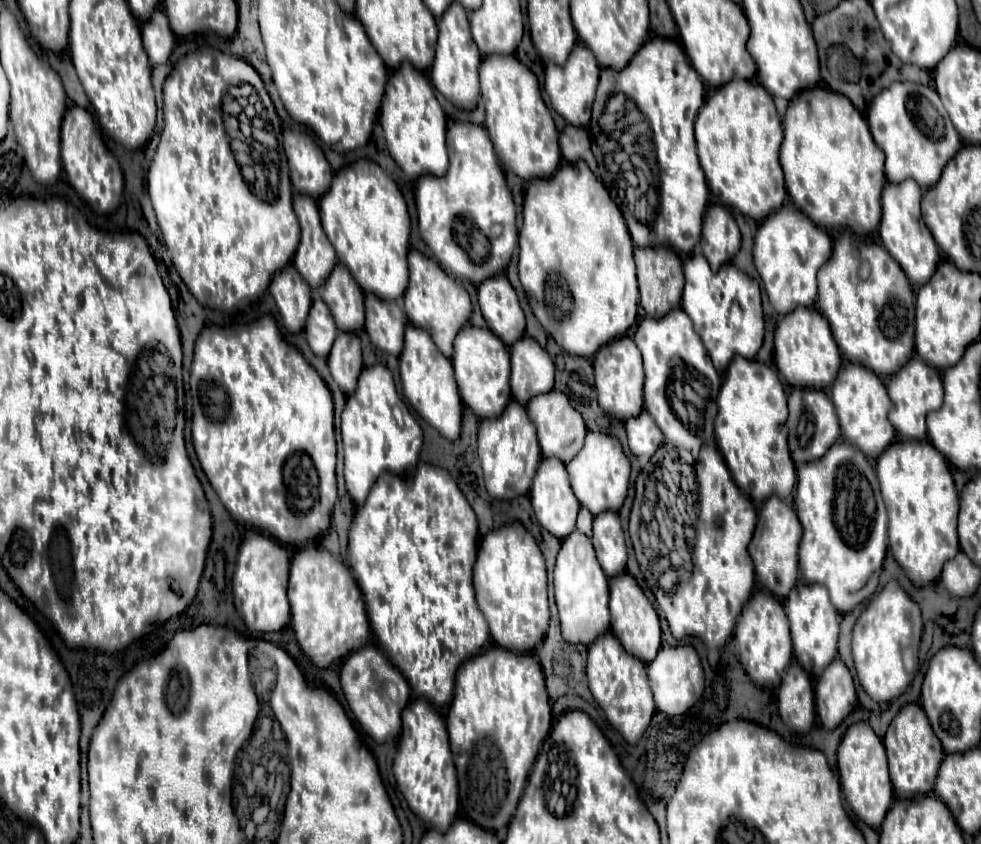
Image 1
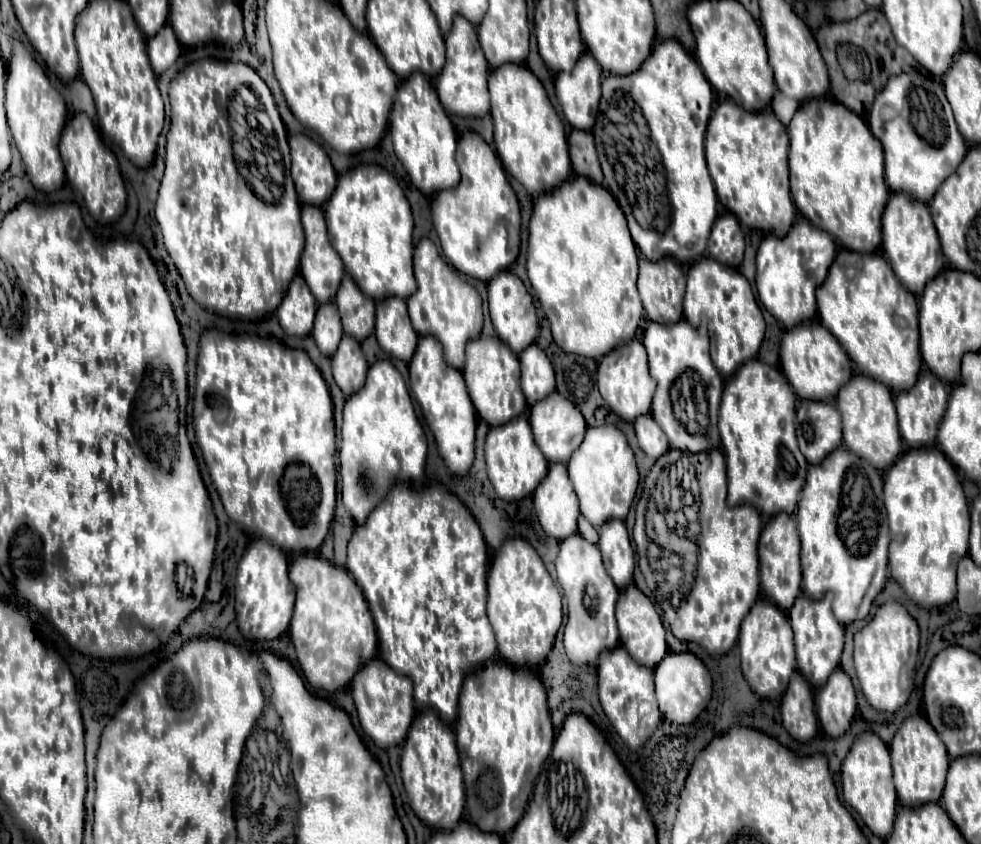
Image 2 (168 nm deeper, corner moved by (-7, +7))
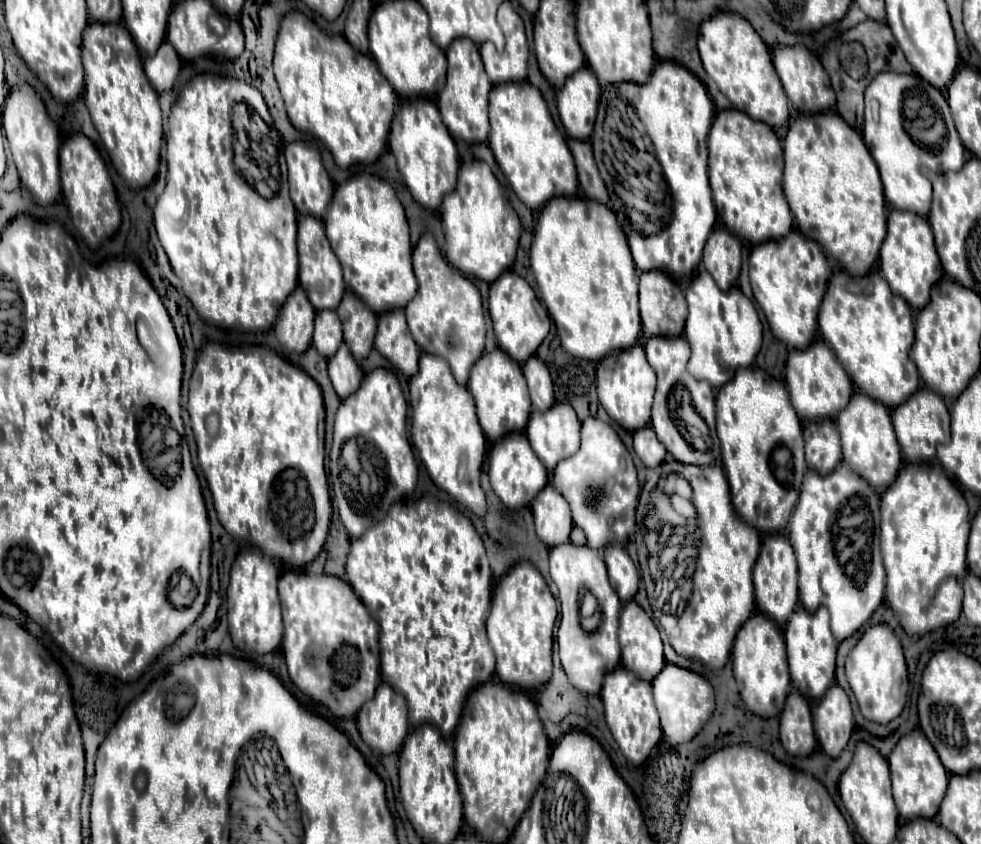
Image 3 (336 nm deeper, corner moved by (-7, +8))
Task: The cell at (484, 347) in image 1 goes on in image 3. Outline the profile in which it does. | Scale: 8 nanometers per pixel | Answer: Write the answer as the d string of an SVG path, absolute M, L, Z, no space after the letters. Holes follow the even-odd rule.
M496 348L494 352L486 352L472 366L468 390L474 396L476 414L488 440L496 442L498 438L504 438L506 434L524 432L526 422L532 414L532 404L526 390L526 380L522 378L522 370L508 354L504 354L500 348Z

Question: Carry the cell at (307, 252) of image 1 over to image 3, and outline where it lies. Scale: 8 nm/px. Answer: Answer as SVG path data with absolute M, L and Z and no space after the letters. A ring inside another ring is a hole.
M300 216L298 218L298 256L300 256L300 286L306 290L312 306L316 310L336 310L338 302L344 294L342 268L338 258L334 256L328 238L322 230L322 222L318 218Z

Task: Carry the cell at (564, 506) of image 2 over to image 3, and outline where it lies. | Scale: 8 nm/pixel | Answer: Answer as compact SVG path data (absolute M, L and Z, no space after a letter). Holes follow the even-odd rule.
M548 484L532 502L532 516L536 536L548 546L560 546L568 542L572 530L572 516L566 498Z

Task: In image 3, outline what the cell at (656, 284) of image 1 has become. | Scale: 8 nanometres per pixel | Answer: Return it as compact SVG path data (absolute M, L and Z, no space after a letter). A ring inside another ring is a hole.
M642 272L638 282L638 298L640 298L640 318L642 318L642 334L646 338L652 336L680 336L684 330L688 306L682 290L676 282L672 282L664 272Z

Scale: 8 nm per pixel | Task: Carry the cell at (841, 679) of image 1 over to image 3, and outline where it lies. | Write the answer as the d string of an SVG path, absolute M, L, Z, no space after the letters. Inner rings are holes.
M834 684L814 706L814 732L822 750L830 758L838 758L854 730L852 706L846 692Z

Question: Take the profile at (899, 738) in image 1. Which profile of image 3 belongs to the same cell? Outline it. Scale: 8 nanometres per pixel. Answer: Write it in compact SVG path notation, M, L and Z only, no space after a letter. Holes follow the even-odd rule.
M920 728L900 738L900 742L896 744L896 748L888 758L888 764L890 764L894 800L896 800L900 818L904 818L906 822L914 818L934 818L944 798L950 774L942 766L938 754L934 752L932 744L928 742L928 738L922 734Z

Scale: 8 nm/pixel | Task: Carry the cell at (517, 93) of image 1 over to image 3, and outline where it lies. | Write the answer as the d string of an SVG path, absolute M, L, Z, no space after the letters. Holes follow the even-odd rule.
M506 82L506 84L498 84L492 88L490 92L490 138L488 138L488 146L494 152L496 164L500 166L502 174L508 178L514 194L530 208L530 210L542 210L542 206L546 206L546 202L550 198L556 196L576 196L578 192L578 178L576 178L576 170L574 170L574 160L572 154L568 150L566 138L556 130L556 124L548 112L548 106L542 98L542 94L530 84L530 82Z

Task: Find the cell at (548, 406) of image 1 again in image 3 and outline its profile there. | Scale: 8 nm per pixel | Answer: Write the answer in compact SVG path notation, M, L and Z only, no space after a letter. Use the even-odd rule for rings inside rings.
M554 404L546 412L532 412L524 434L542 464L552 472L560 460L578 450L580 420L570 404Z

